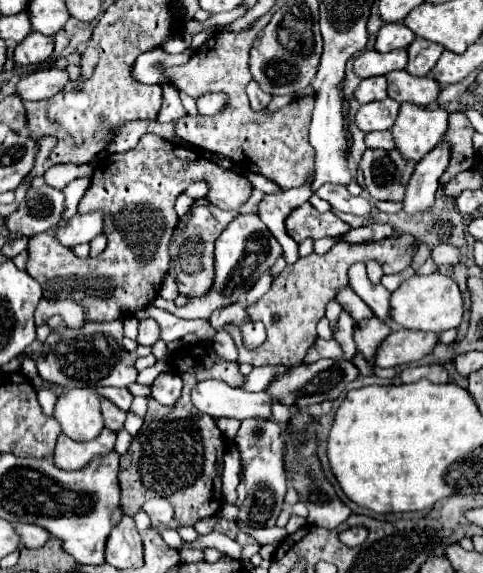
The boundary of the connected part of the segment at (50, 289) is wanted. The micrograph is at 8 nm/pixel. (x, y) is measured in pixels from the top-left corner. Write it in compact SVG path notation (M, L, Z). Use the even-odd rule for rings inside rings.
M144 134L136 148L122 154L108 154L106 158L98 160L92 174L92 184L78 204L78 212L92 212L92 210L104 212L104 220L106 220L104 234L108 238L106 250L96 258L82 260L70 248L58 244L56 230L46 230L42 234L29 237L26 272L40 282L46 300L70 298L78 302L84 308L86 322L110 322L110 320L134 316L138 310L150 306L150 302L158 296L162 288L162 282L168 272L168 242L176 226L174 202L184 192L184 188L196 180L210 182L210 192L206 198L224 210L228 208L238 210L242 204L246 204L252 192L252 184L246 178L236 176L236 172L228 172L206 158L198 158L198 152L172 144L168 140L162 140L156 134Z

